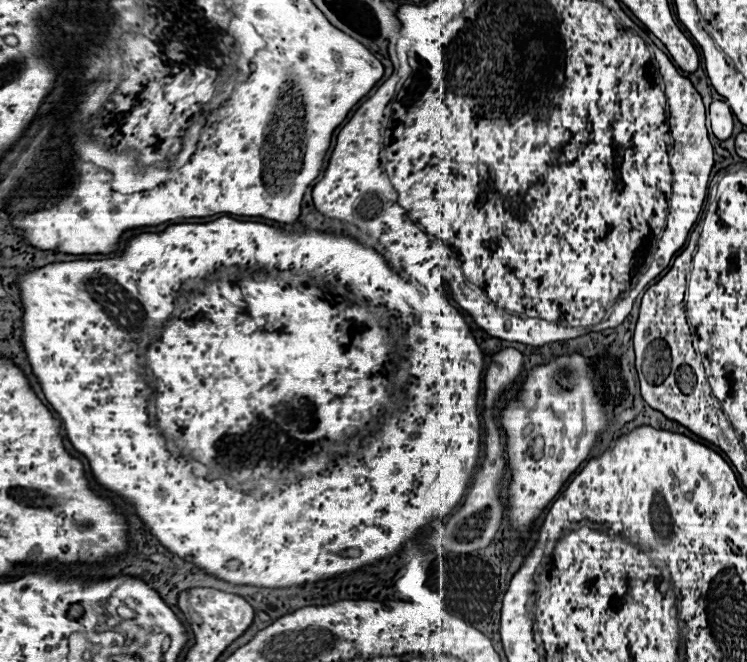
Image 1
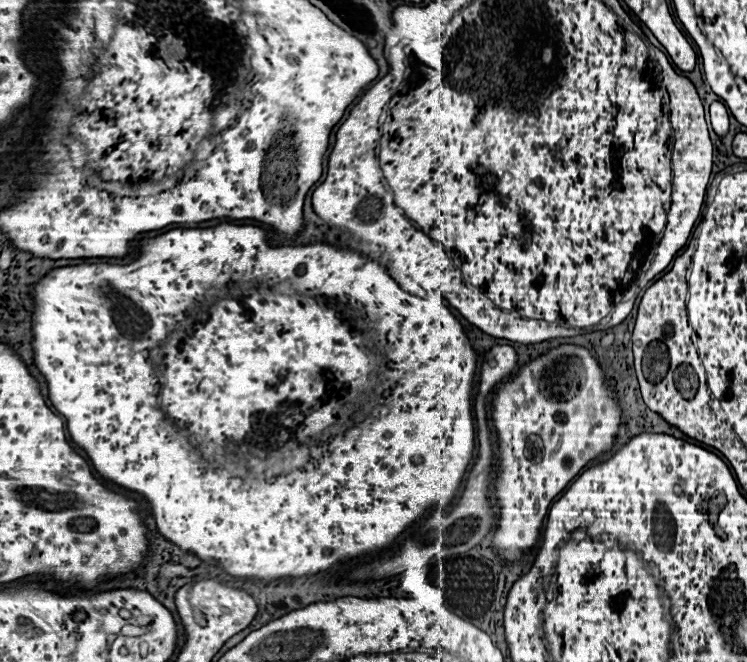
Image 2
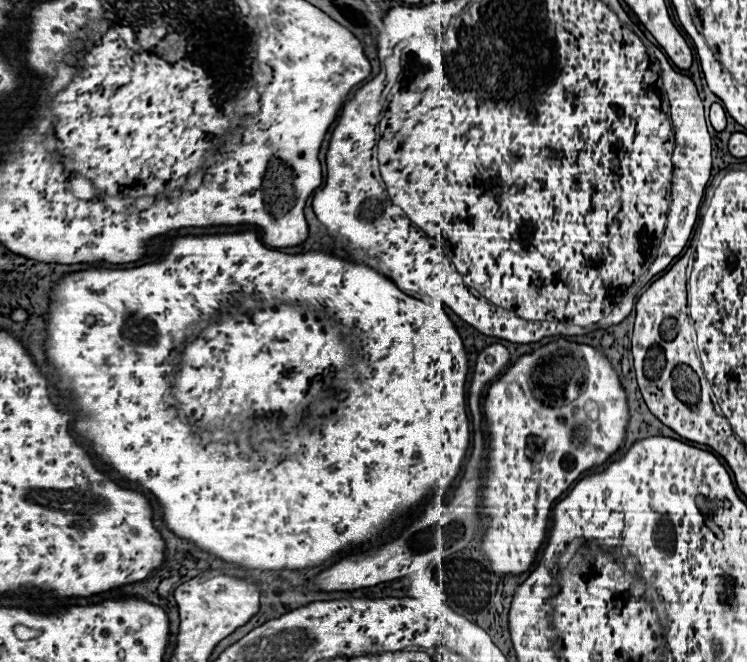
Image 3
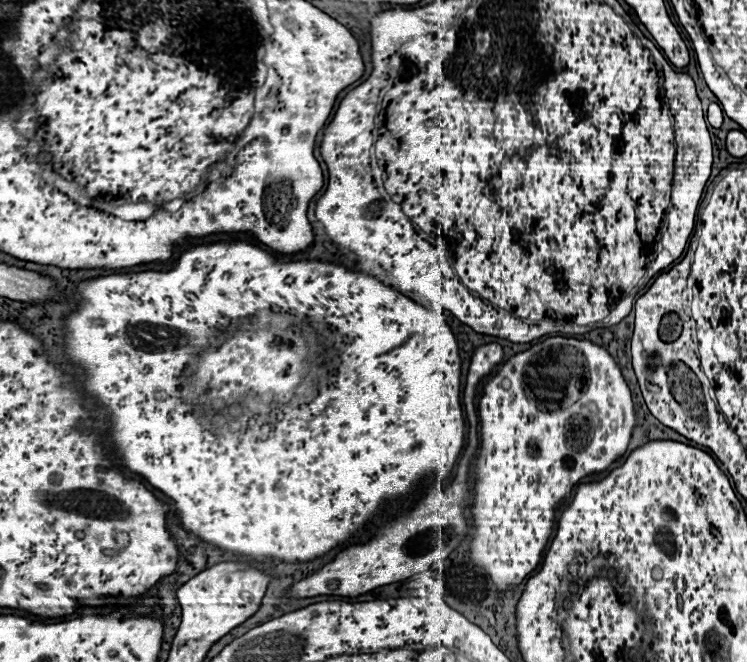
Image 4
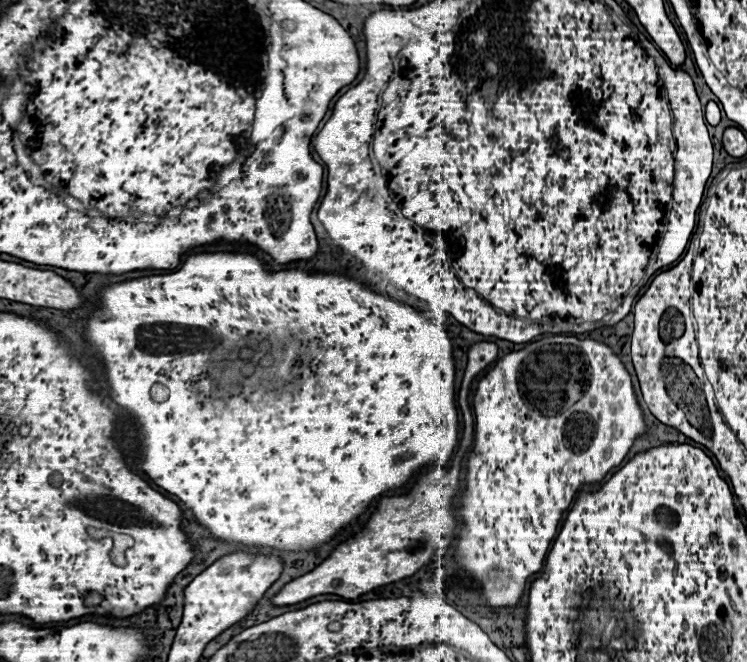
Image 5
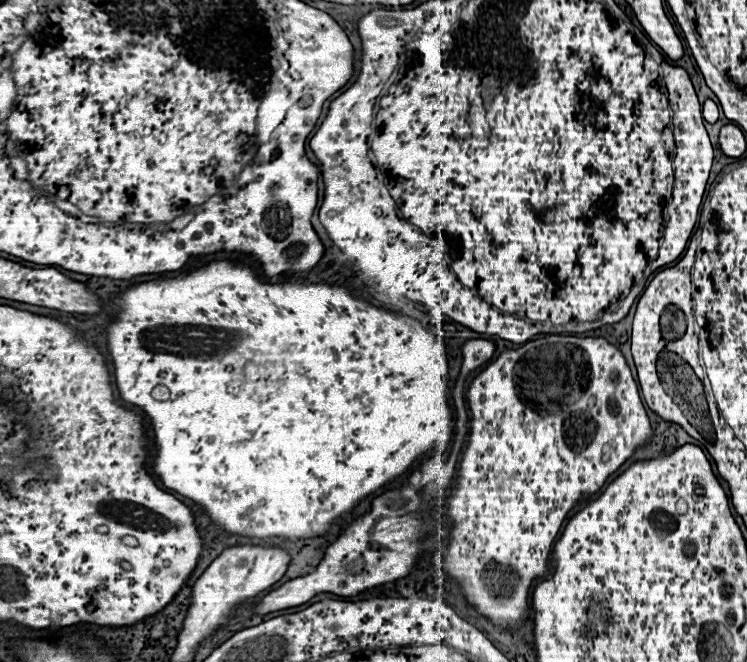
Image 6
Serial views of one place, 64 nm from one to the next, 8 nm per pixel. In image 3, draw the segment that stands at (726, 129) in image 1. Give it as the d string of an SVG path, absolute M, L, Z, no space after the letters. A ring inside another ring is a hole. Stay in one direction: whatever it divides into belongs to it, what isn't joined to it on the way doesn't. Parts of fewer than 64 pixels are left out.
M712 104L712 108L710 108L710 122L712 122L716 132L722 132L726 128L726 112L724 112L724 108L720 104Z

